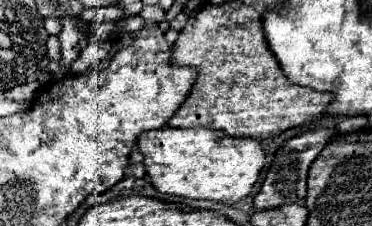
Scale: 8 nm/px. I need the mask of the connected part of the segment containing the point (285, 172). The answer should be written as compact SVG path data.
M318 128L318 130L308 130L292 140L288 140L278 152L276 158L266 174L266 180L260 188L260 194L254 198L254 208L256 210L272 210L272 208L280 208L284 204L304 204L306 198L306 176L308 176L308 168L310 162L320 154L320 150L326 146L328 138L334 136L332 128Z

